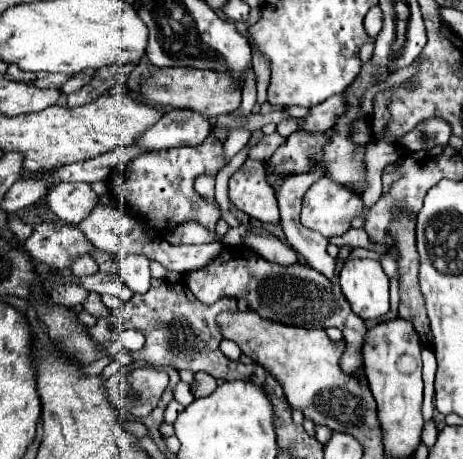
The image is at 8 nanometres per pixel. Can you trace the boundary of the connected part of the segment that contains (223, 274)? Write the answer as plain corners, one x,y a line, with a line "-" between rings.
225,246
225,250
221,250
221,254
213,260
213,264
205,266
205,270
193,270
185,274
185,284
205,304
213,304
217,298
223,296
247,298
249,308
253,308
259,316
267,320
301,328
329,328
329,326
339,328
345,338
341,370
367,384
363,372
363,346
365,346
367,324
365,320
357,318
357,314
353,314
347,298
339,288
339,282
327,280
311,266
301,262
293,266
269,264
267,260
263,260
259,254
255,254
245,246

